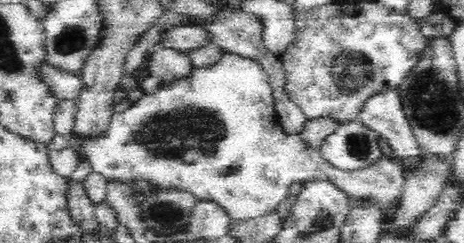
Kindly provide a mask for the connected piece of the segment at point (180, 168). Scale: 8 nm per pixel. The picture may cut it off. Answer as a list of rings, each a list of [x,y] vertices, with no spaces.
[[[222,50],[220,58],[216,59],[210,66],[194,69],[192,74],[187,77],[175,78],[175,81],[165,86],[158,85],[150,94],[144,93],[137,101],[132,102],[131,107],[128,109],[123,112],[113,112],[107,122],[106,130],[104,130],[102,134],[82,136],[77,131],[72,131],[67,138],[70,140],[70,147],[90,161],[93,170],[98,174],[103,174],[107,181],[126,181],[126,183],[132,184],[136,179],[146,179],[161,186],[162,189],[169,189],[170,187],[186,189],[198,197],[198,202],[204,199],[212,199],[220,203],[220,205],[226,209],[228,216],[232,219],[255,217],[276,210],[280,202],[288,196],[288,190],[294,182],[303,184],[306,181],[330,181],[333,182],[334,185],[341,187],[342,190],[345,190],[350,200],[358,197],[372,197],[374,201],[376,201],[376,205],[382,207],[384,210],[390,208],[391,205],[394,205],[396,200],[399,200],[399,196],[402,194],[406,182],[405,168],[399,160],[392,158],[392,156],[388,156],[388,154],[382,153],[378,157],[378,160],[375,160],[370,166],[357,171],[343,171],[332,166],[329,162],[326,162],[325,158],[320,156],[318,150],[315,150],[315,148],[303,138],[303,130],[298,134],[287,134],[285,128],[280,126],[280,121],[274,122],[274,126],[272,126],[272,124],[266,124],[266,116],[264,116],[264,114],[266,114],[266,108],[262,108],[262,106],[266,106],[266,86],[271,86],[270,79],[268,79],[268,75],[266,75],[266,72],[257,61]]]

